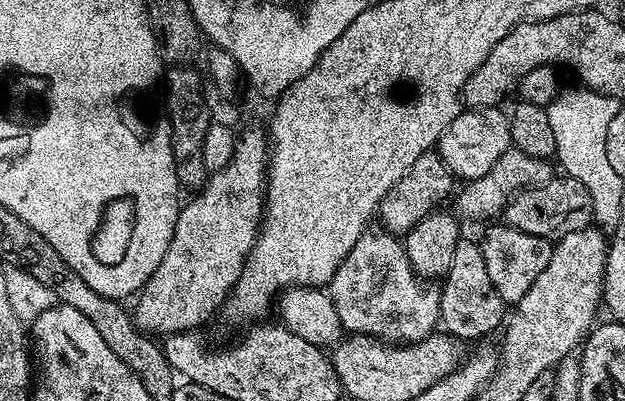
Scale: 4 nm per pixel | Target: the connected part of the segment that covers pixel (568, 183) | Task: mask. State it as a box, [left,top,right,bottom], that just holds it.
[503,174,594,242]

